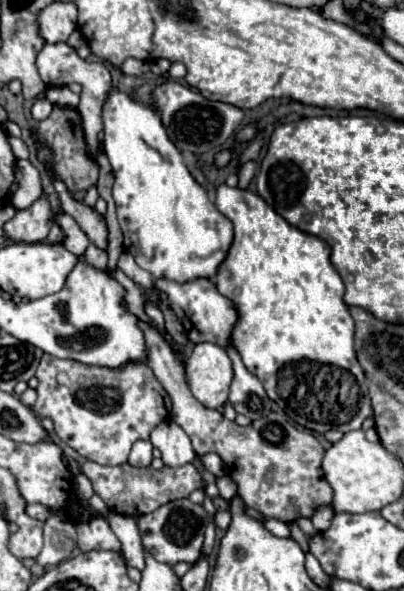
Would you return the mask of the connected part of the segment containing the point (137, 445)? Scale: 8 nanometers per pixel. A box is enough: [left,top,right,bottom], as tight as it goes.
[128,440,152,466]

